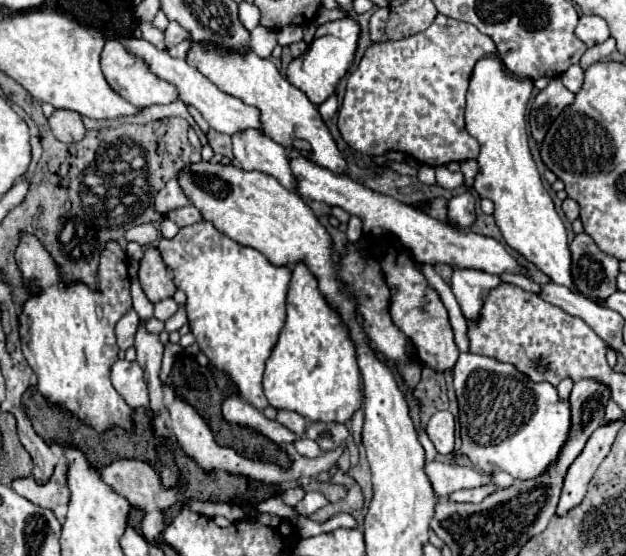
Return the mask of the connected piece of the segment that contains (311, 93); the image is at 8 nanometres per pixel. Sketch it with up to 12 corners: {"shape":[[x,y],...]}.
{"shape":[[320,25],[308,51],[288,65],[288,81],[314,105],[350,69],[360,25]]}

